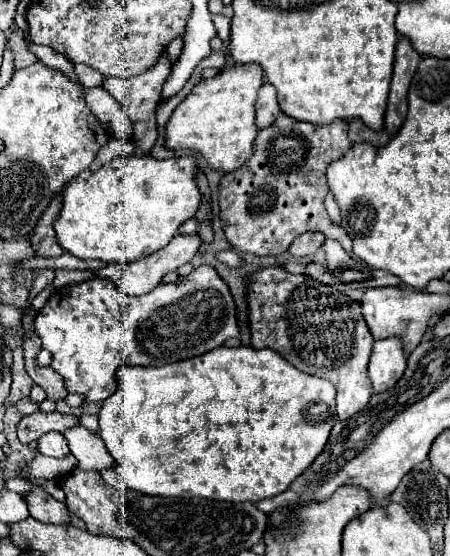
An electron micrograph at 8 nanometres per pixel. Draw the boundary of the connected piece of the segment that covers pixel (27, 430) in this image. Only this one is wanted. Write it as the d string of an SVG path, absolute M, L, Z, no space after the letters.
M35 412L31 416L25 416L17 426L17 436L23 444L29 444L31 440L41 438L47 432L65 432L69 428L79 426L79 418L71 414L59 414L59 412Z

